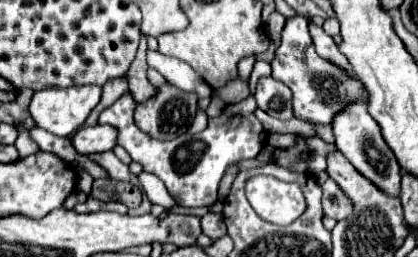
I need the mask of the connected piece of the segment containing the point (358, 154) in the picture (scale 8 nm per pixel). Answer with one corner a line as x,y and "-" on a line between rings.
366,98
348,104
336,118
332,120
332,130
336,138
336,148
350,160
350,164
364,174
368,180
372,180
380,190
384,190
388,196
400,196
400,166
396,162
396,156
384,142
380,134
380,126
376,126
376,120
370,118
366,110

